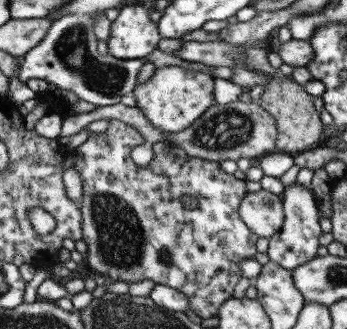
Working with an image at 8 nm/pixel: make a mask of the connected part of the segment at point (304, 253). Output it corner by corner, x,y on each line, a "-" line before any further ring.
296,183
283,191
284,223
282,229
269,237
268,257
279,266
293,270
314,259
318,253
319,237
323,233
319,222
320,212
313,190

